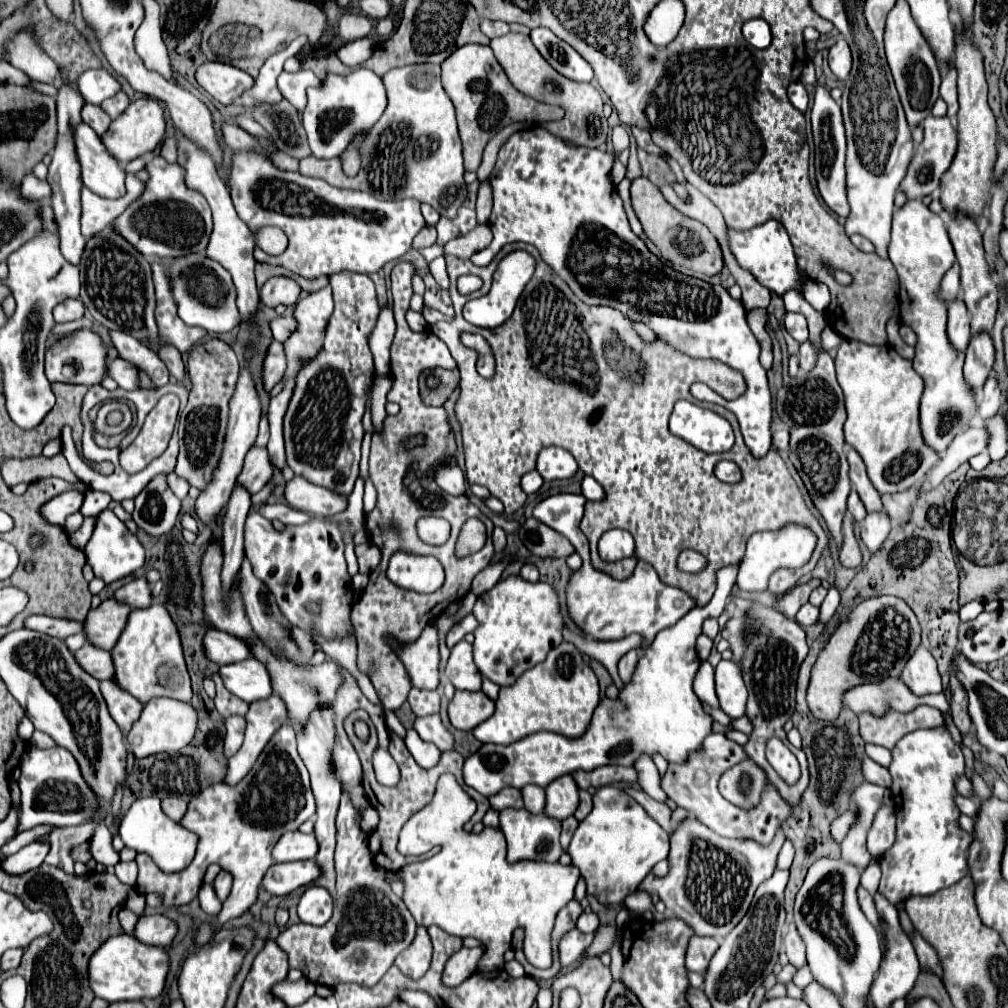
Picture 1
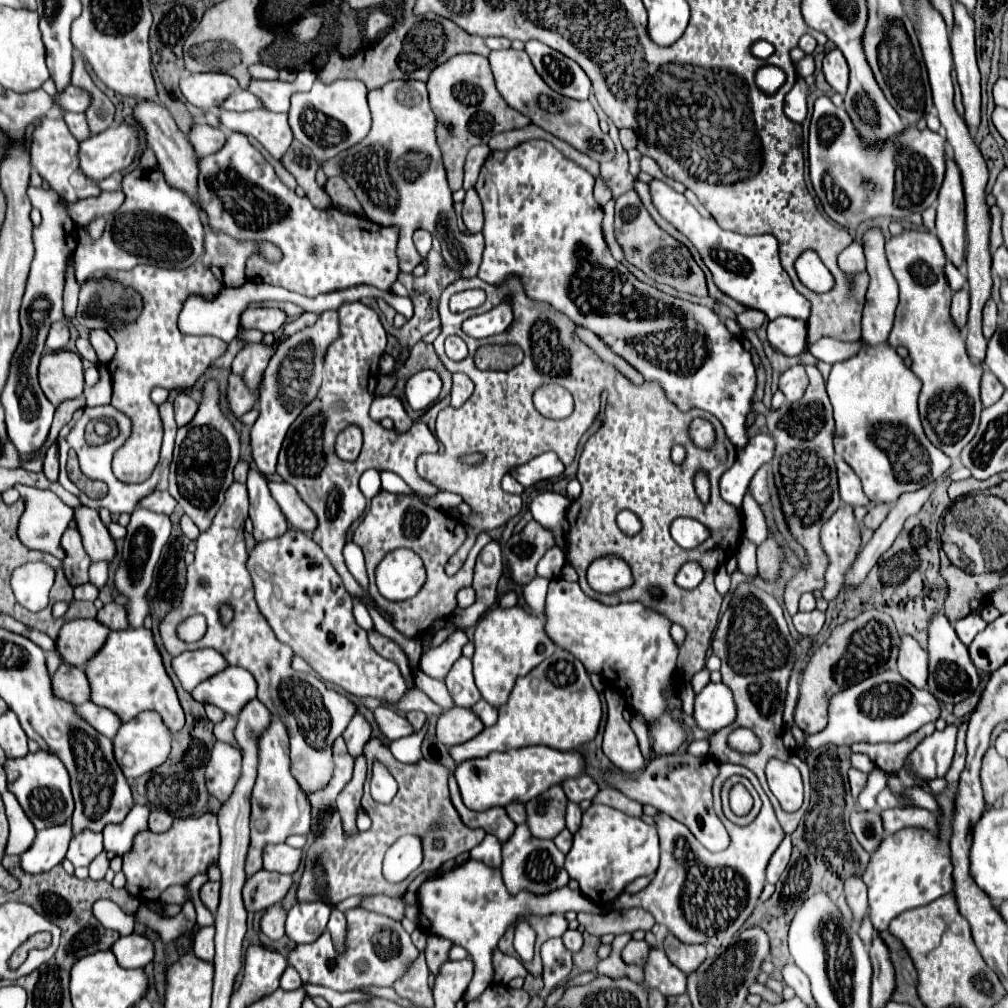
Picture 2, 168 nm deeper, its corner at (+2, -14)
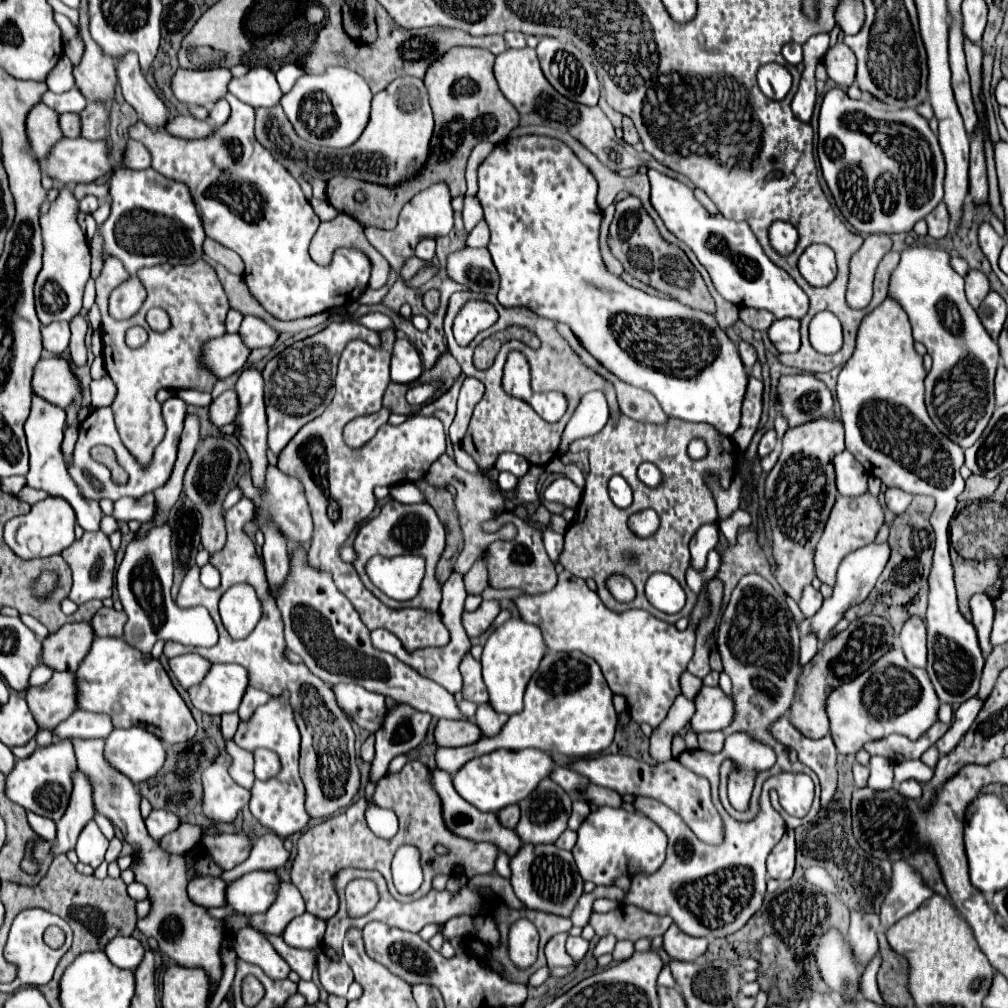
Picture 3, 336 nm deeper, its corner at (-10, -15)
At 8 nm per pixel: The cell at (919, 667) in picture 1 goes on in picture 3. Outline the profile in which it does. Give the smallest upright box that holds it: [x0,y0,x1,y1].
[900,618,928,668]

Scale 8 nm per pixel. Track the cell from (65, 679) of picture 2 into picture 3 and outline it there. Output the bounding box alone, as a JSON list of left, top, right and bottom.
[26,670,78,730]

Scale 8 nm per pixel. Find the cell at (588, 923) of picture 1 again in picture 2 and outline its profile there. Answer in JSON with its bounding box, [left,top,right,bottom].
[562,929,582,953]

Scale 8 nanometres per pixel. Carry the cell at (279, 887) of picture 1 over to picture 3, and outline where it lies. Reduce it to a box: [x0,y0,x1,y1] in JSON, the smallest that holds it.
[226,872,280,916]

